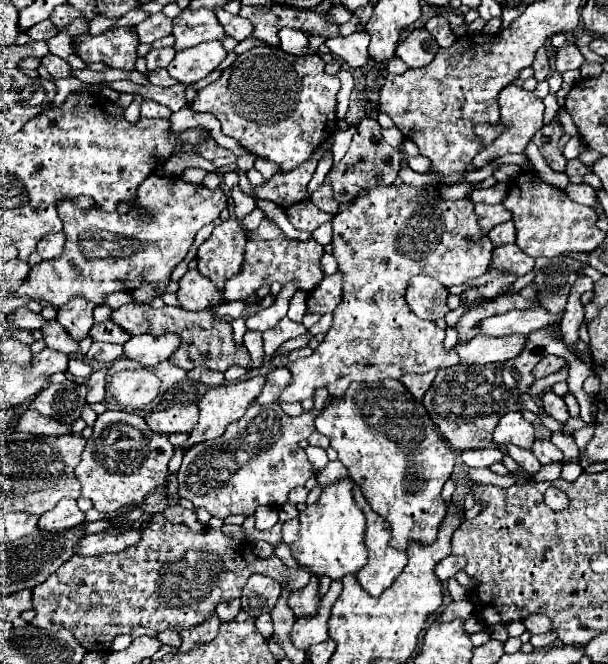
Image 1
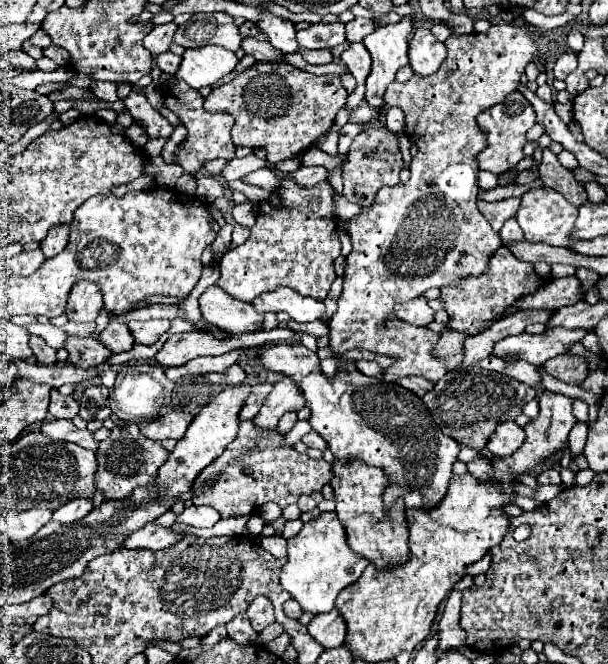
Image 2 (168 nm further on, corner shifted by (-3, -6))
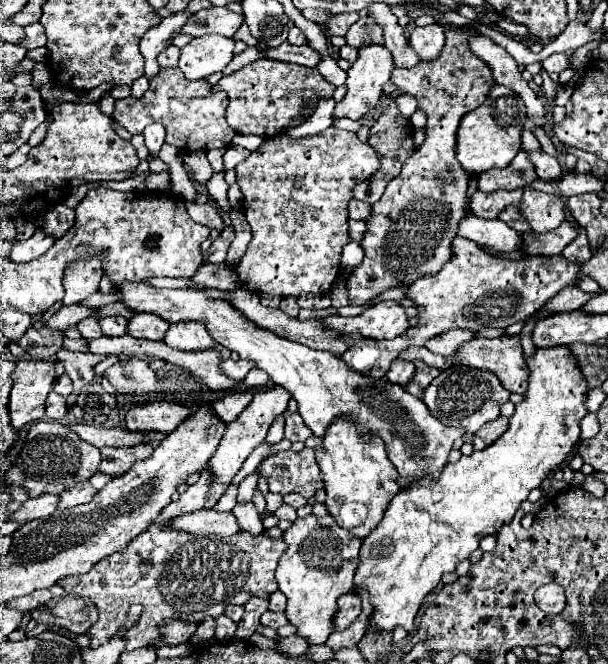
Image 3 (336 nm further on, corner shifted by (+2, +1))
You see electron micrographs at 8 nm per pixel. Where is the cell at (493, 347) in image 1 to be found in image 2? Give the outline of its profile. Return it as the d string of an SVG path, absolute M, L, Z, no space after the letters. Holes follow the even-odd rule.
M560 326L546 328L536 336L522 332L498 342L498 346L494 346L494 356L504 358L508 354L514 354L534 366L542 366L546 360L568 352L572 344L582 342L588 332L590 330L566 330Z

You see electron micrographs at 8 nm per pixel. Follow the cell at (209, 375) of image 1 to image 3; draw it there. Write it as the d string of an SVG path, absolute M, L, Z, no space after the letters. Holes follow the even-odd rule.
M225 359L225 361L221 363L221 371L225 371L225 375L229 375L229 377L233 377L233 379L237 379L237 381L243 381L245 375L247 375L247 371L253 369L253 367L255 367L255 363L245 361L245 359L237 359L237 361Z

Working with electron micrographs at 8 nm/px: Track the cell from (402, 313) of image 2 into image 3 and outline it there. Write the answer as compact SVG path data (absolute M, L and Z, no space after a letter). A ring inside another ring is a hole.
M379 301L357 317L325 317L325 327L333 327L333 331L341 331L343 335L363 335L381 341L405 333L411 325L401 303Z

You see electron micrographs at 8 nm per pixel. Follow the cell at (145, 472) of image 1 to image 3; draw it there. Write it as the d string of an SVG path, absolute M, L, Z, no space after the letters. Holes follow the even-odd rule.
M139 443L133 447L105 447L105 449L101 449L103 461L101 461L97 471L111 475L111 477L121 477L137 461L147 459L151 453L153 453L153 447L147 443Z

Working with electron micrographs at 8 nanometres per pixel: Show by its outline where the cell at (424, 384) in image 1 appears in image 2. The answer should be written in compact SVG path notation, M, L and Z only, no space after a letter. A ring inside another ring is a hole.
M404 376L404 378L398 378L396 384L400 384L402 388L406 388L406 390L418 394L418 398L422 398L422 396L424 396L426 392L430 392L432 386L434 386L434 382L430 382L430 380L426 380L426 378L420 378L420 376Z

